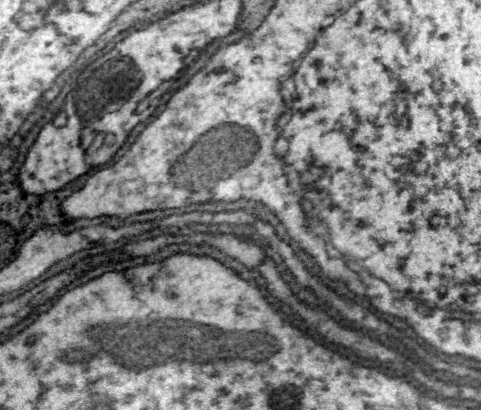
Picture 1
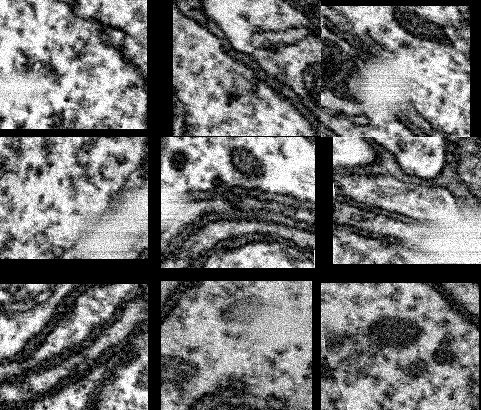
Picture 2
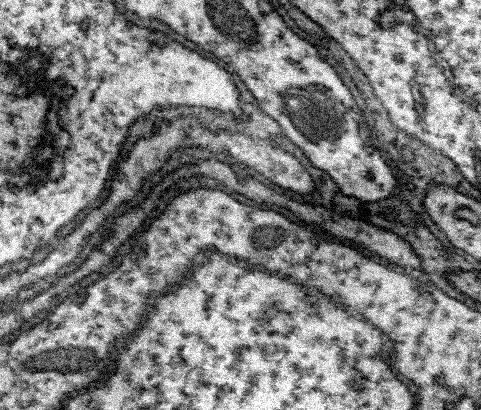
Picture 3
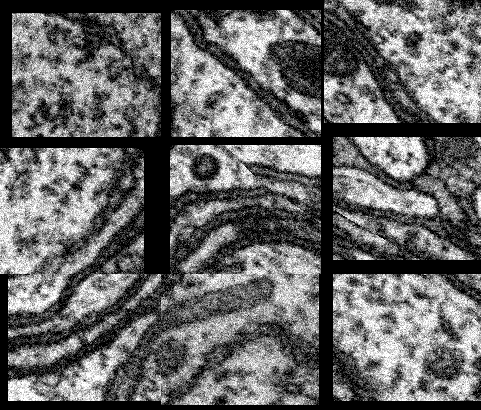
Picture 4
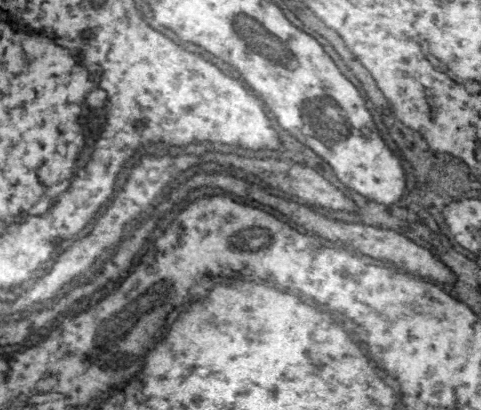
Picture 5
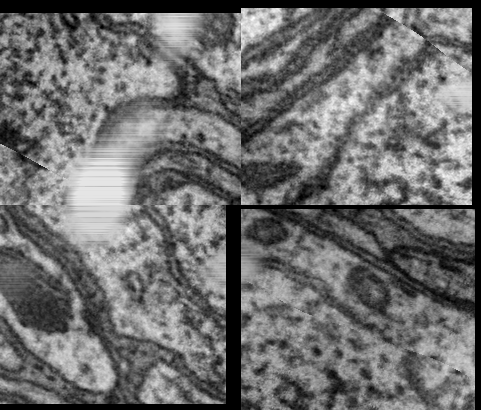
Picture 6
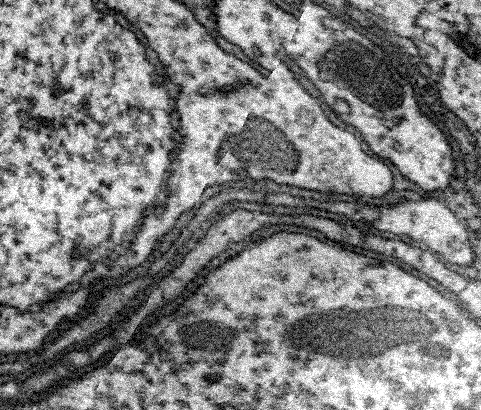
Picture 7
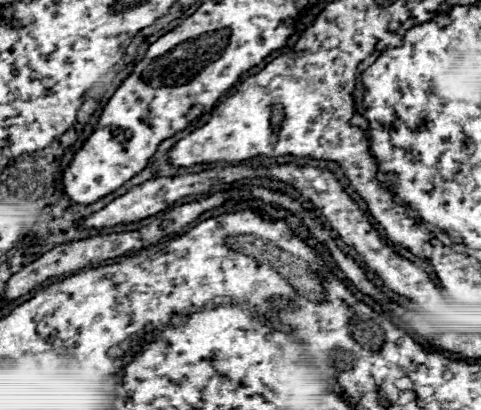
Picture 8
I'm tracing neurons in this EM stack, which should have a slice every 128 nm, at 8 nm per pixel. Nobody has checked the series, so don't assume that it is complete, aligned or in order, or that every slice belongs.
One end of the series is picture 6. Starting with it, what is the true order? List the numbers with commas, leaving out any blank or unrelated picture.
6, 3, 5, 8, 4, 2, 7, 1

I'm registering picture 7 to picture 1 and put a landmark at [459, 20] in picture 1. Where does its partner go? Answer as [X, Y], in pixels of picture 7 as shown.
[15, 29]

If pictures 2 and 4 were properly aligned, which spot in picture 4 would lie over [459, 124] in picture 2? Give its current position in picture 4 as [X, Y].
[463, 110]

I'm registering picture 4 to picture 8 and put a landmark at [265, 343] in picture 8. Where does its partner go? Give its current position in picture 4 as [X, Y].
[223, 347]

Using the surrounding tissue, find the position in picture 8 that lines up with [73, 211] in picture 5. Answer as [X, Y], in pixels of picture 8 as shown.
[407, 211]

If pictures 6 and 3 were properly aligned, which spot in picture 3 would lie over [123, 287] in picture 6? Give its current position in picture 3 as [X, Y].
[391, 96]

